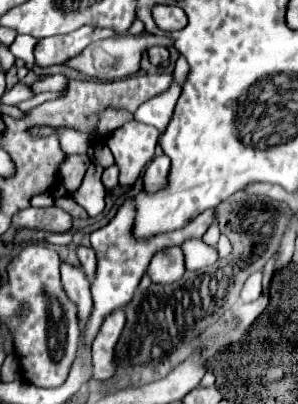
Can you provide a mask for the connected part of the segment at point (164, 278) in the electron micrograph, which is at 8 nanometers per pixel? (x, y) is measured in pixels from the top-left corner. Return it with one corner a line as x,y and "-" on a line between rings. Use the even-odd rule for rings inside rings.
165,248
157,252
149,264
149,276
153,282
171,284
185,272
185,256
181,248

